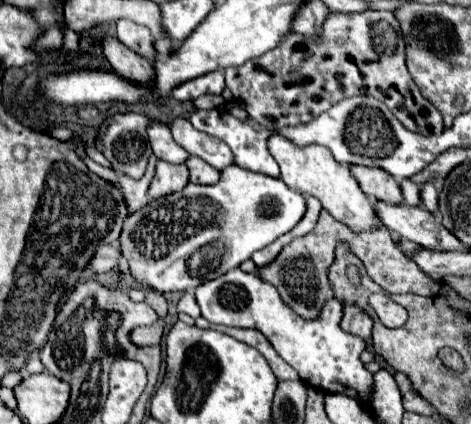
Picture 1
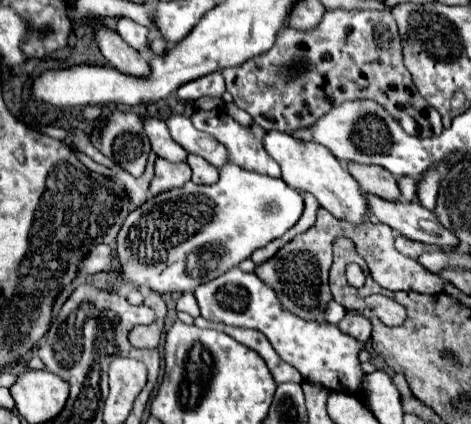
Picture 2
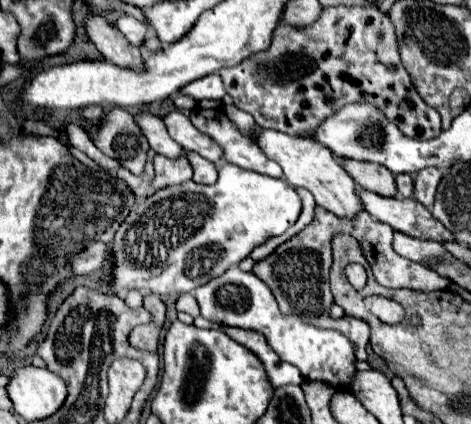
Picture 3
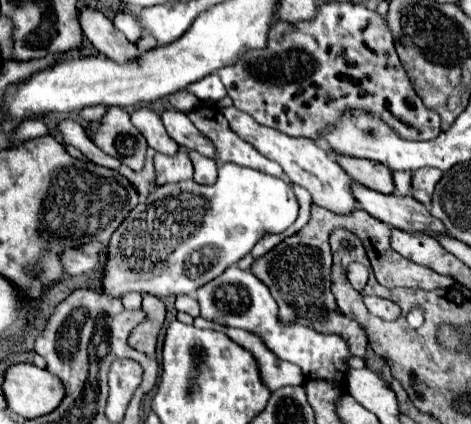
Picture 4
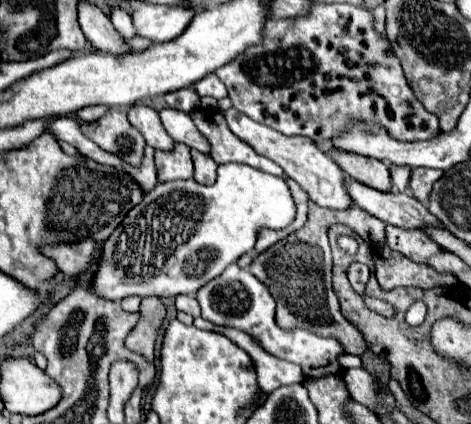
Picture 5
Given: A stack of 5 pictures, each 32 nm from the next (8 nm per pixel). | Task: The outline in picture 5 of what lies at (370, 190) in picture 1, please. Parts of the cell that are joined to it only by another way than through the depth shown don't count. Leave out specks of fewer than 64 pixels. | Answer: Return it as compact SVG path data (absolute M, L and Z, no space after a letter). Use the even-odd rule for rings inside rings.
M330 150L328 152L336 164L354 180L376 188L380 192L390 192L392 190L392 180L390 180L390 170L386 170L386 166L374 158L366 158L366 156L356 156L356 154L346 154L346 152L338 152L338 150Z

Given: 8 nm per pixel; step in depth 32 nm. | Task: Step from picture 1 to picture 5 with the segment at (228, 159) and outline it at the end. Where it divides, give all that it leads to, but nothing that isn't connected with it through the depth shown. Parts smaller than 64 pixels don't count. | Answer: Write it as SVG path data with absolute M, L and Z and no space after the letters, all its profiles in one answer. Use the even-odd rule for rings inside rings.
M164 108L164 110L160 110L160 120L162 120L166 132L174 138L174 142L182 142L190 148L200 150L202 154L210 154L208 140L204 140L204 136L192 124L192 118L186 112L180 112L174 108Z

